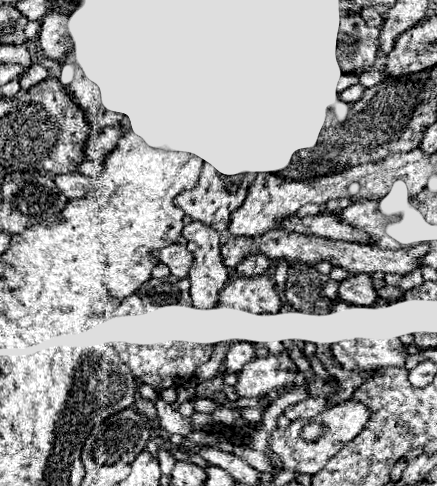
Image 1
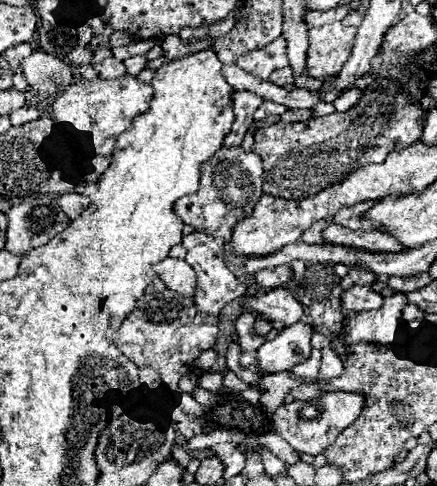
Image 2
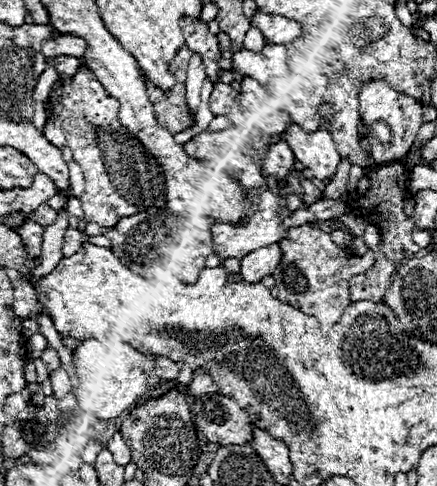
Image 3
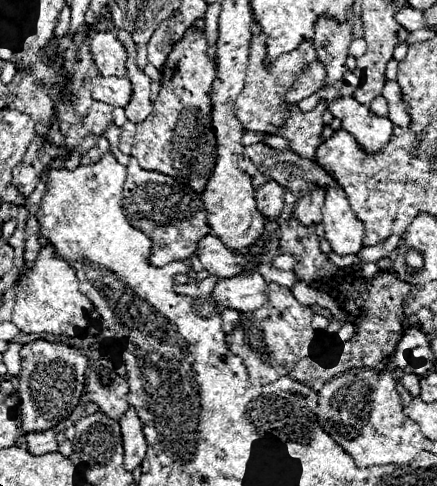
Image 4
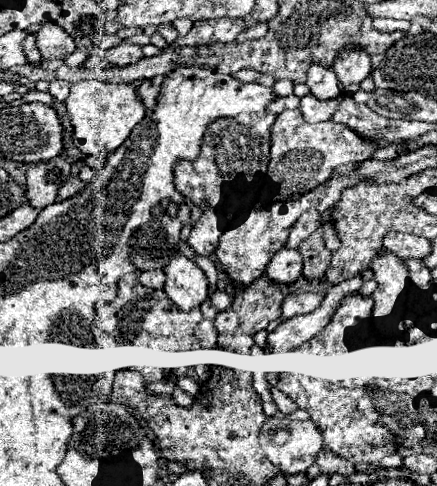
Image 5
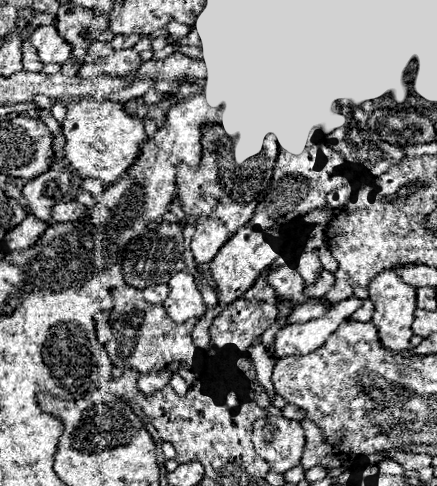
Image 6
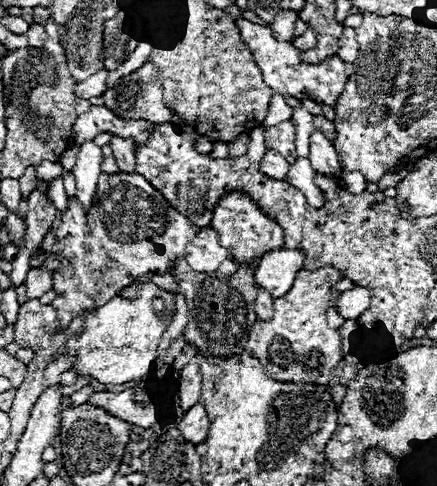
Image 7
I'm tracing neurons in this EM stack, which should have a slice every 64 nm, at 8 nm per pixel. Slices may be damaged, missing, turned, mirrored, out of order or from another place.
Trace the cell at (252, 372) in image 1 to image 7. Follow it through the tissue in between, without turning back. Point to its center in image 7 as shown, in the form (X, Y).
(322, 155)

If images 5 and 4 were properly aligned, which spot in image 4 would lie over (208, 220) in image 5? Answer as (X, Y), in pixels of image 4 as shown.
(202, 249)

